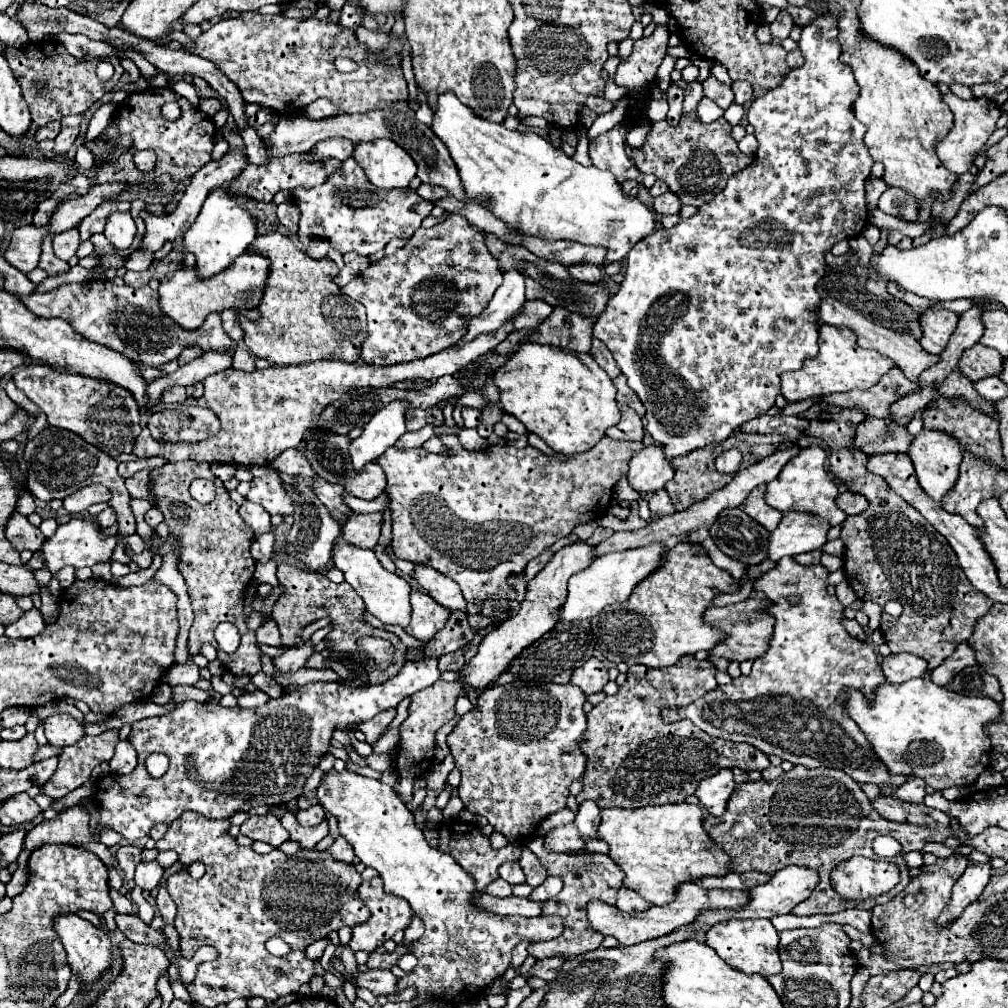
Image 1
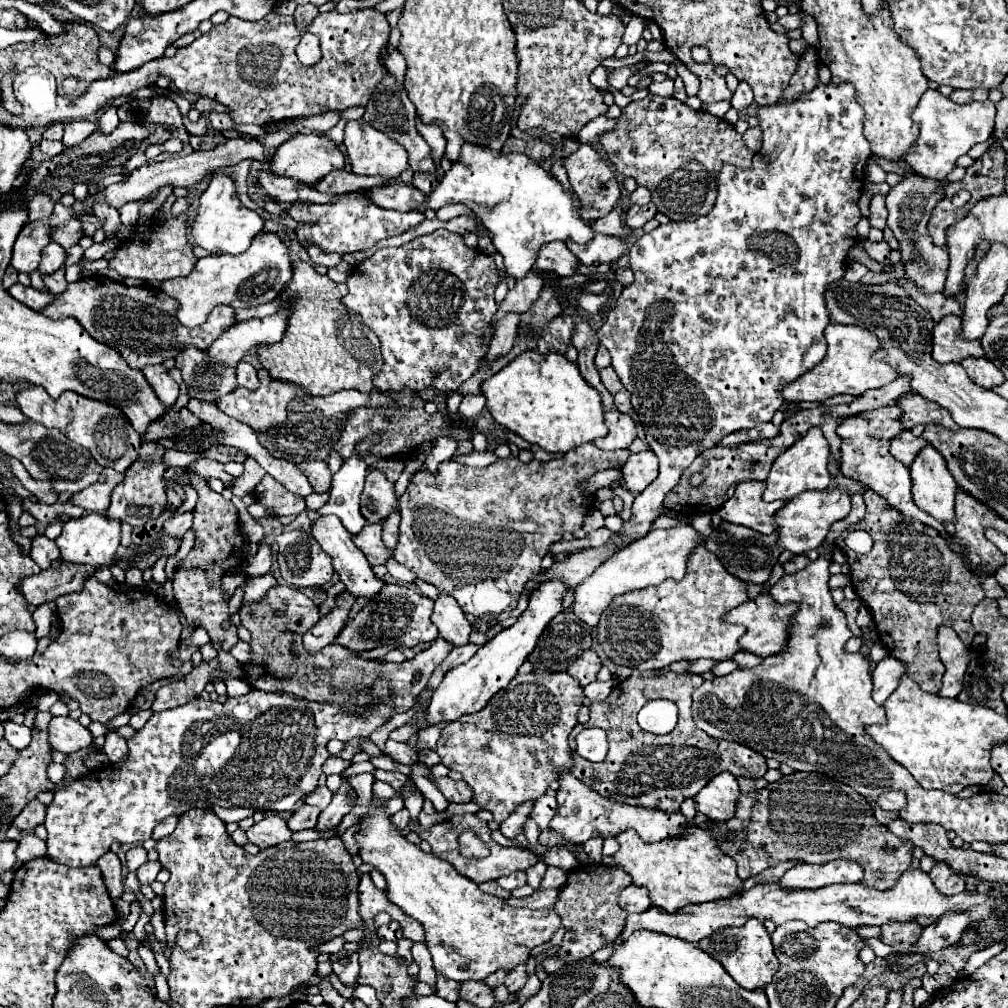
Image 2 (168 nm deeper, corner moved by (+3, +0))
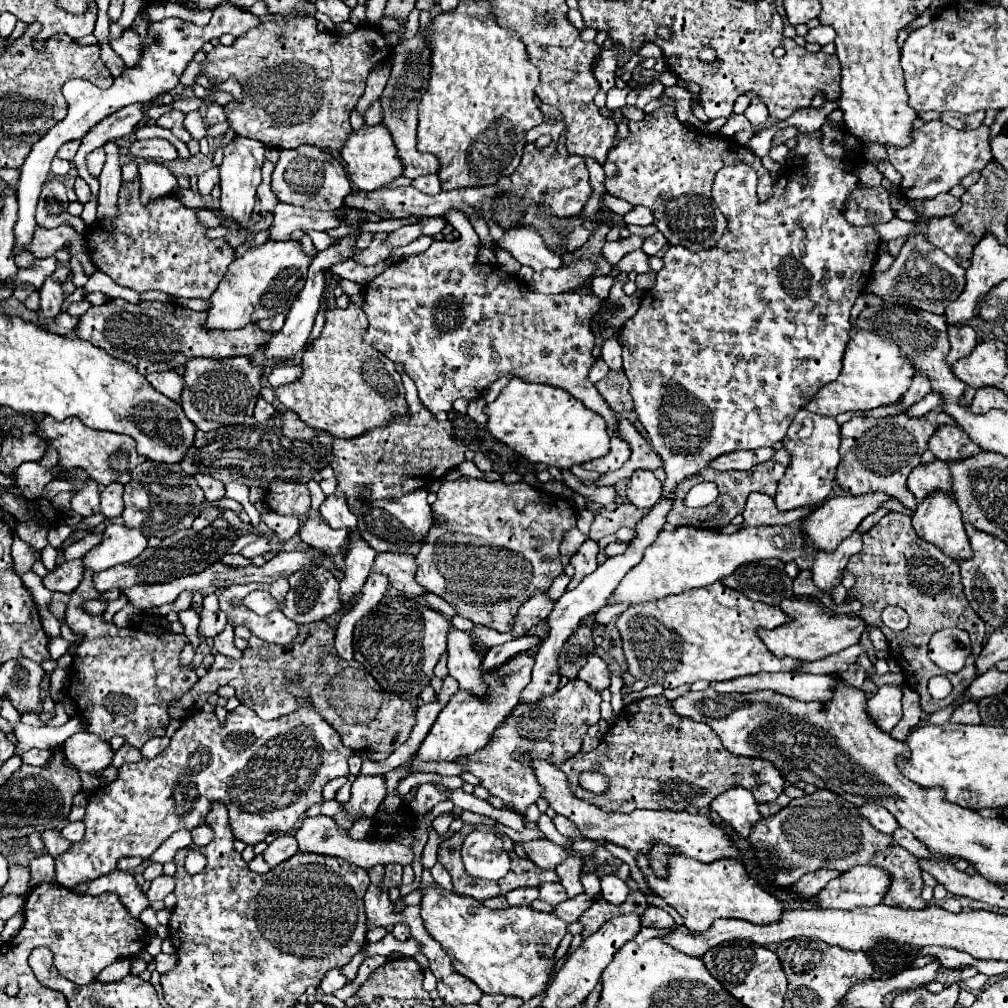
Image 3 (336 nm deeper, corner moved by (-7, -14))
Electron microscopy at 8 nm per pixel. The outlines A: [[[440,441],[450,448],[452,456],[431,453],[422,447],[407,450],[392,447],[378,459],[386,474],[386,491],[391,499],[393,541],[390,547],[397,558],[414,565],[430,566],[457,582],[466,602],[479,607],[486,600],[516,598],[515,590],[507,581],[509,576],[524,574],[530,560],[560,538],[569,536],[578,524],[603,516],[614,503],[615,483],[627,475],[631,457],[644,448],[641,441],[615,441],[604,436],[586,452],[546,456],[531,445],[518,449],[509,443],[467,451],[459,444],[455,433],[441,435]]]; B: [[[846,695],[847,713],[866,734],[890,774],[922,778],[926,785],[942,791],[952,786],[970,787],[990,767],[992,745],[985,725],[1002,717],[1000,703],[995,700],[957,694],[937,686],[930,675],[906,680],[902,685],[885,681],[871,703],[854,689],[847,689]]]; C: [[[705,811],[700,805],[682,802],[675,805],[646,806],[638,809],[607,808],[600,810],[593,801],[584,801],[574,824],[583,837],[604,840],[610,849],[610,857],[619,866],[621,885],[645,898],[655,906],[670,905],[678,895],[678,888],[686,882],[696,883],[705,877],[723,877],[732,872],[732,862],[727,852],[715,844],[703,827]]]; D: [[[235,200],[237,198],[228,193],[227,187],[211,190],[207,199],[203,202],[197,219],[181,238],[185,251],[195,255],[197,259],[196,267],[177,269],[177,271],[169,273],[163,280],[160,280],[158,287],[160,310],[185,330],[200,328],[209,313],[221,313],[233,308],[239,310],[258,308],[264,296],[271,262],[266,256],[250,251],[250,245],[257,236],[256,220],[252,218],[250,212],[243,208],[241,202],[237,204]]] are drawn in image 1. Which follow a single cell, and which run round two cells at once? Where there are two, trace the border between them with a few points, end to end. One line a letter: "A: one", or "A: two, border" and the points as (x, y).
A: one
B: one
C: two, border (601, 810), (597, 832), (602, 839)
D: two, border (249, 251), (244, 251), (224, 269), (208, 277), (201, 275), (197, 267)

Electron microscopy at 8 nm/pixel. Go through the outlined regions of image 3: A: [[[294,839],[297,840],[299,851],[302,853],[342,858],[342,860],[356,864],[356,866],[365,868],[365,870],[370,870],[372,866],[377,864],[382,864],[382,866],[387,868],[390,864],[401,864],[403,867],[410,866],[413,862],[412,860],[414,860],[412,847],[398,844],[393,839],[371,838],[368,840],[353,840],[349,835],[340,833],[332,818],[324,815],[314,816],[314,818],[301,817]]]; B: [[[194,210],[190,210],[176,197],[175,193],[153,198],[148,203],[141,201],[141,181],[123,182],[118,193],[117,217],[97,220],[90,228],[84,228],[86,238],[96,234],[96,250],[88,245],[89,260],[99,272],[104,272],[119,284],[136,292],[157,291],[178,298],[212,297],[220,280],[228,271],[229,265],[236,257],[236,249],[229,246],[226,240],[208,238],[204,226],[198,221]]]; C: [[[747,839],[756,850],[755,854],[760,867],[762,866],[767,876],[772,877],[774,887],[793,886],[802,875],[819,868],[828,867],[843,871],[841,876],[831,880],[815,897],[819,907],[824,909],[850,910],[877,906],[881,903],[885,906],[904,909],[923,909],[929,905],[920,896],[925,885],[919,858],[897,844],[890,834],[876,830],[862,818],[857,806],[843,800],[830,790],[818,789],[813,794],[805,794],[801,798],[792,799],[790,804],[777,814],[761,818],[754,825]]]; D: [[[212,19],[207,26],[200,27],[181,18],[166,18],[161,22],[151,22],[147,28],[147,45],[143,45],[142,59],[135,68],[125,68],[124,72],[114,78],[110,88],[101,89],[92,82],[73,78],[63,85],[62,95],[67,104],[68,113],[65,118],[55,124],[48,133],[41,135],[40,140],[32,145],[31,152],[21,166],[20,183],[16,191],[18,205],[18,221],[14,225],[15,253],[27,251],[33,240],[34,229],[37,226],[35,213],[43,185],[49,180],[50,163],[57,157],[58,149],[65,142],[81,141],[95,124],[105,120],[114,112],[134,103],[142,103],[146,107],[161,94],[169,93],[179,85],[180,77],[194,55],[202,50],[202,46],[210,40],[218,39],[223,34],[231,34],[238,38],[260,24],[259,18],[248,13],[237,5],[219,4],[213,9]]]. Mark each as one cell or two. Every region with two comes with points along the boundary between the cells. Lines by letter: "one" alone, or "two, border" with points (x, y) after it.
A: one
B: one
C: two, border (843, 871), (859, 864), (884, 868), (891, 879), (883, 902)
D: one

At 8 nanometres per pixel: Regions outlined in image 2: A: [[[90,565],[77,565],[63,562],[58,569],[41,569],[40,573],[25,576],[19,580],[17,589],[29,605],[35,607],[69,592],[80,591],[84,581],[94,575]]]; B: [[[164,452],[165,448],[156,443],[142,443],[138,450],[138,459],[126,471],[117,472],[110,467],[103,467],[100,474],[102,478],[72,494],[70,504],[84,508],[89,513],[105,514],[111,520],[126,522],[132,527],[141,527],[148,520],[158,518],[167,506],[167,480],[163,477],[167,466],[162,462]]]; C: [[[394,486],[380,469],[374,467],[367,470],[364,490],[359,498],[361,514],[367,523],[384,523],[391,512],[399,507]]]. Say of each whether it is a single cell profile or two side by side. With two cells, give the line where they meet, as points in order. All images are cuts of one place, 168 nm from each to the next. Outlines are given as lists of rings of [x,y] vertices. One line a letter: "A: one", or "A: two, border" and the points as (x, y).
A: one
B: two, border (123, 472), (123, 479), (111, 491), (109, 506), (105, 513)
C: one

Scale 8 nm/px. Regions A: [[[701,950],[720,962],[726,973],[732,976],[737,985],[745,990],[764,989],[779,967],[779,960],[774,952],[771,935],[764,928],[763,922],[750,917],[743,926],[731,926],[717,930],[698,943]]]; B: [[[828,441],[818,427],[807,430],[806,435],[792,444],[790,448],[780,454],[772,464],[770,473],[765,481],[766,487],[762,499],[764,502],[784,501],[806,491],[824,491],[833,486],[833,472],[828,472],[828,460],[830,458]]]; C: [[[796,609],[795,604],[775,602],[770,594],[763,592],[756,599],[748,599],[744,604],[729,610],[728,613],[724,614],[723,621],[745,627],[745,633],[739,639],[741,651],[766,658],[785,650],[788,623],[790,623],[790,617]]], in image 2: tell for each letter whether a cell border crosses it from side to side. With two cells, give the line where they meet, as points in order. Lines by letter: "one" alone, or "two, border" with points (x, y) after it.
A: one
B: one
C: one

